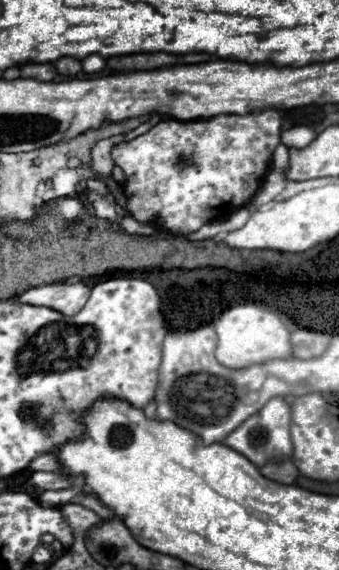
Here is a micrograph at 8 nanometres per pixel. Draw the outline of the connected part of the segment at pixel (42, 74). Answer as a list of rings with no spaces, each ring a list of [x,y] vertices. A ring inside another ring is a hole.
[[[46,63],[46,65],[24,65],[20,69],[22,77],[32,77],[32,79],[38,79],[38,81],[52,81],[54,79],[54,71],[52,71],[52,65]]]

